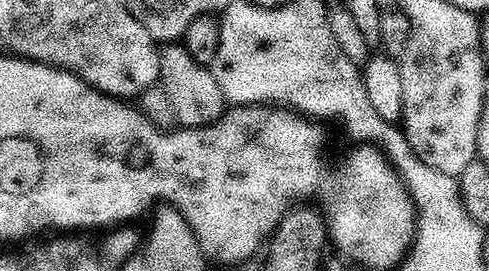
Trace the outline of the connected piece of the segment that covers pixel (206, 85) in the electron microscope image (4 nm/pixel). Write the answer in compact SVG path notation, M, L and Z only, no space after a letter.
M179 42L162 45L159 54L161 80L165 83L173 80L174 86L162 83L159 91L153 90L146 95L145 114L150 122L162 130L189 130L185 128L216 125L226 115L227 103L211 70Z

